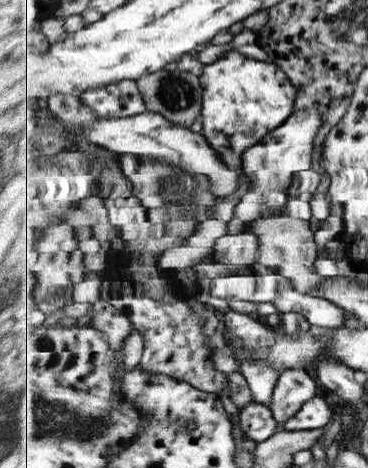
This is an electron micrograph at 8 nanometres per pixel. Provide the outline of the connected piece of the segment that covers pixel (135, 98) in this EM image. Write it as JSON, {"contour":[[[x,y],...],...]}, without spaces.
{"contour":[[[124,79],[120,83],[112,83],[112,85],[100,87],[100,89],[79,91],[77,96],[81,103],[94,110],[98,118],[132,117],[133,115],[140,115],[140,113],[148,110],[143,98],[143,92],[139,90],[137,81],[130,79]]]}

